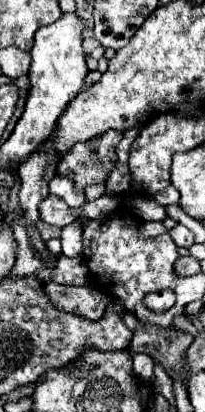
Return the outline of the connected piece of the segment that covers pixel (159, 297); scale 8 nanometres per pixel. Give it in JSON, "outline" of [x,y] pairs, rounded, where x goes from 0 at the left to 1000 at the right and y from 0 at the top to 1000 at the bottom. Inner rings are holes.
{"outline":[[[829,704],[732,711],[702,723],[698,735],[722,750],[761,760],[790,760],[849,740],[854,714]]]}

